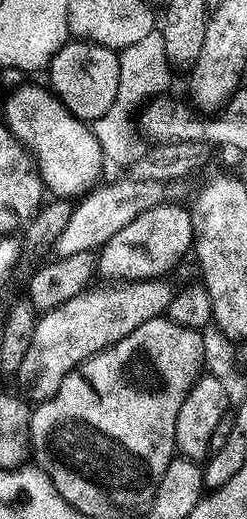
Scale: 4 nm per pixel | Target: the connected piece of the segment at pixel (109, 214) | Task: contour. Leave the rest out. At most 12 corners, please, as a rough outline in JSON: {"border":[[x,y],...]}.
{"border":[[162,181],[100,184],[74,206],[54,256],[95,253],[165,199]]}

